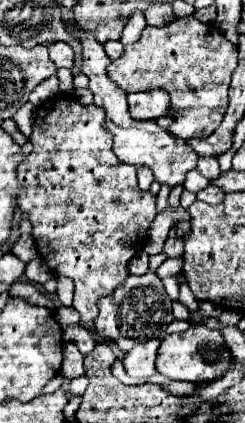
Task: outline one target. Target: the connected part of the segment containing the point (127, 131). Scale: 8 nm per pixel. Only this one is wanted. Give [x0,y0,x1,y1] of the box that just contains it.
[63,18,199,188]

